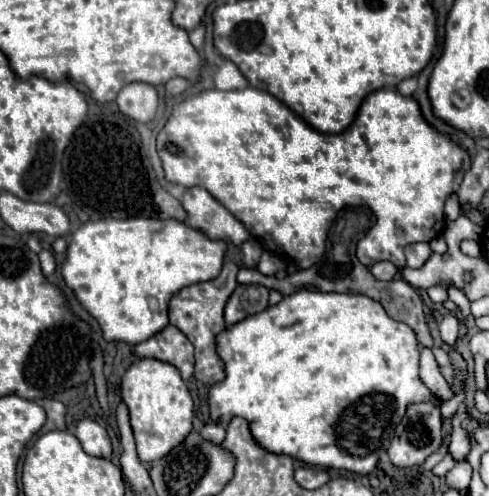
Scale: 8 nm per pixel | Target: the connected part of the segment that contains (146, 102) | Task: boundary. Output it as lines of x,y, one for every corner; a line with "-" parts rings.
130,83
116,97
118,109
138,123
150,123
158,111
158,93
152,85

